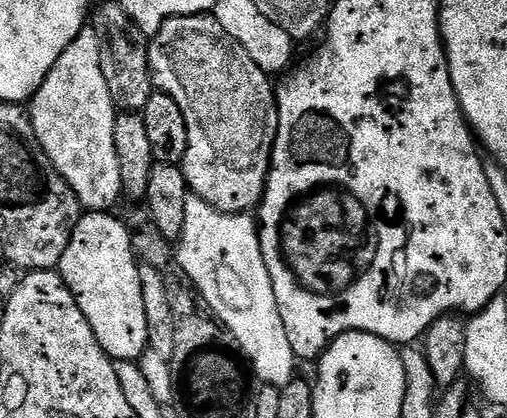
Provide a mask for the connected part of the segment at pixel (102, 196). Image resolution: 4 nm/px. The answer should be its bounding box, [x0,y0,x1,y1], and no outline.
[27,28,123,211]

